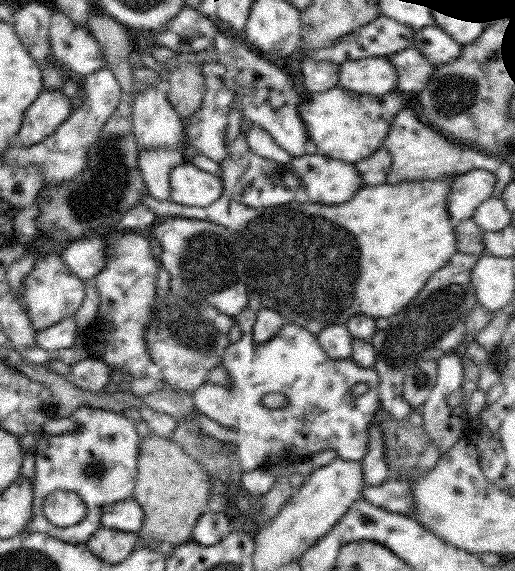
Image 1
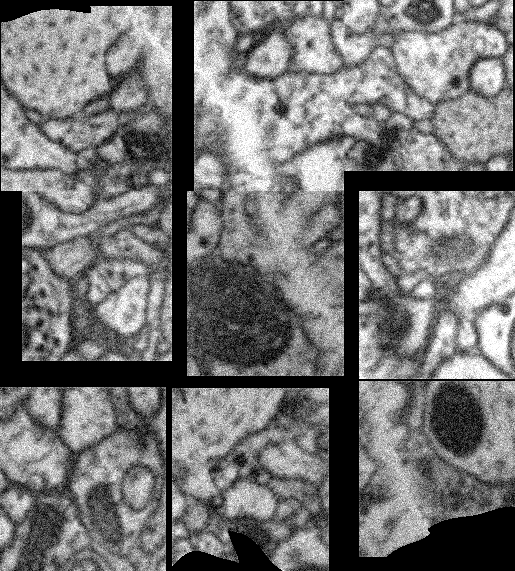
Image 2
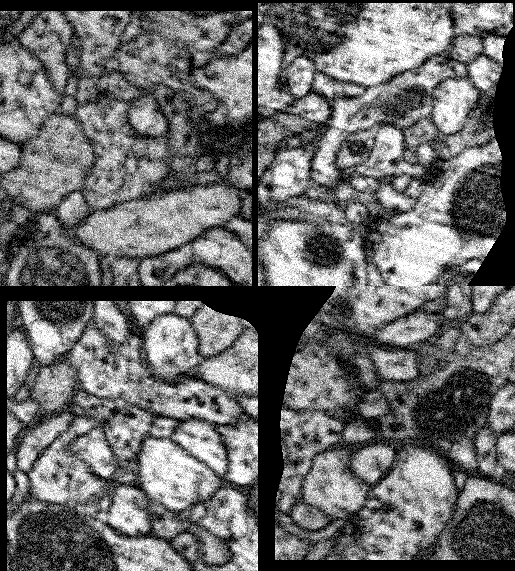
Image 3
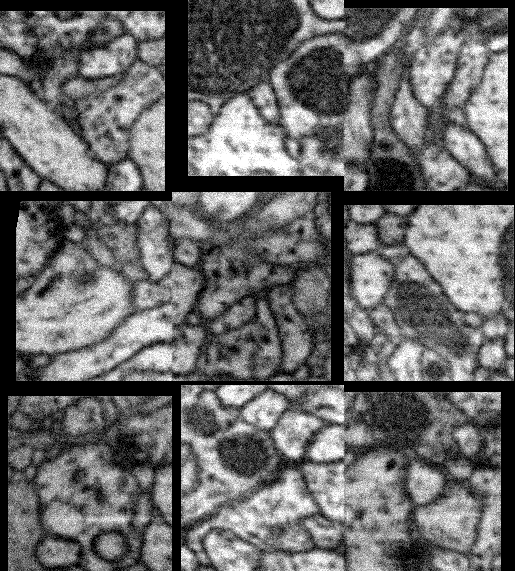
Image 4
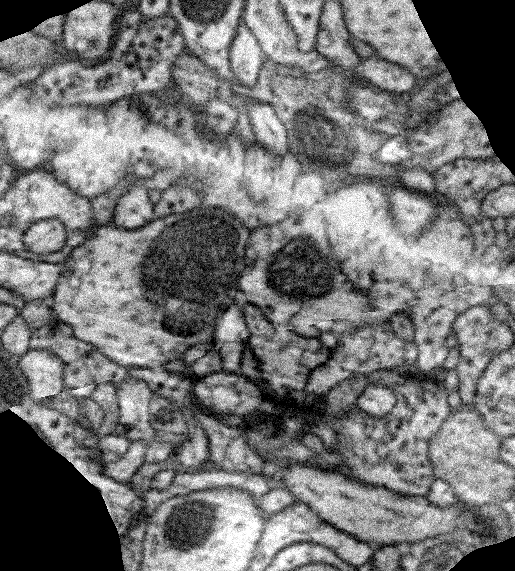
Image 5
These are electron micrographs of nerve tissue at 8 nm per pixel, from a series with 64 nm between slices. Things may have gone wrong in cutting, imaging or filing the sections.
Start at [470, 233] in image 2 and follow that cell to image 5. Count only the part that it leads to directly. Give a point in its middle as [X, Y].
[392, 451]

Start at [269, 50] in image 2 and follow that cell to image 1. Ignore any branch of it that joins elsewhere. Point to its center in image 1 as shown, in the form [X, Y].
[85, 258]

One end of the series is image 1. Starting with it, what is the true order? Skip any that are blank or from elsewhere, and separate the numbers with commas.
1, 4, 3, 5, 2

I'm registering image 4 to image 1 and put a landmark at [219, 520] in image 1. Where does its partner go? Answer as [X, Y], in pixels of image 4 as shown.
[116, 171]

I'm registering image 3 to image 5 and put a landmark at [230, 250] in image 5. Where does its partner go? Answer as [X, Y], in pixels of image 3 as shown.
[27, 546]

